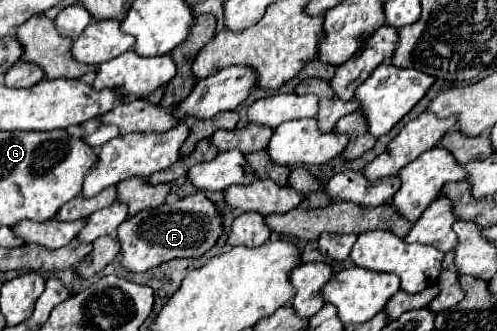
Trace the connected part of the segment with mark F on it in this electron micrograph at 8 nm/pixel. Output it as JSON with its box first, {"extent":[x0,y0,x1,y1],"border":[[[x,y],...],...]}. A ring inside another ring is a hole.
{"extent":[118,192,220,272],"border":[[[198,192],[172,204],[162,204],[154,210],[142,210],[134,218],[124,220],[118,226],[120,264],[130,272],[146,272],[148,268],[154,268],[172,258],[200,258],[214,246],[220,234],[220,210],[202,192]]]}

